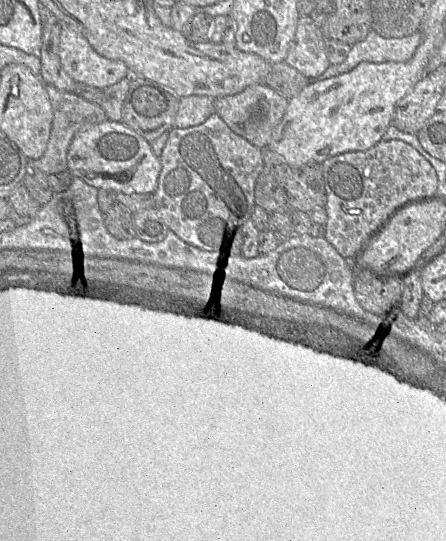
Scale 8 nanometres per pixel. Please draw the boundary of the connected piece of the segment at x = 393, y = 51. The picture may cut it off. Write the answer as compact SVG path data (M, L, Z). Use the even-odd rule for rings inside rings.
M371 28L363 41L352 45L345 61L340 64L330 64L320 76L309 78L309 82L313 83L317 80L347 73L363 61L373 63L409 61L421 44L422 39L421 31L401 38L384 38Z

